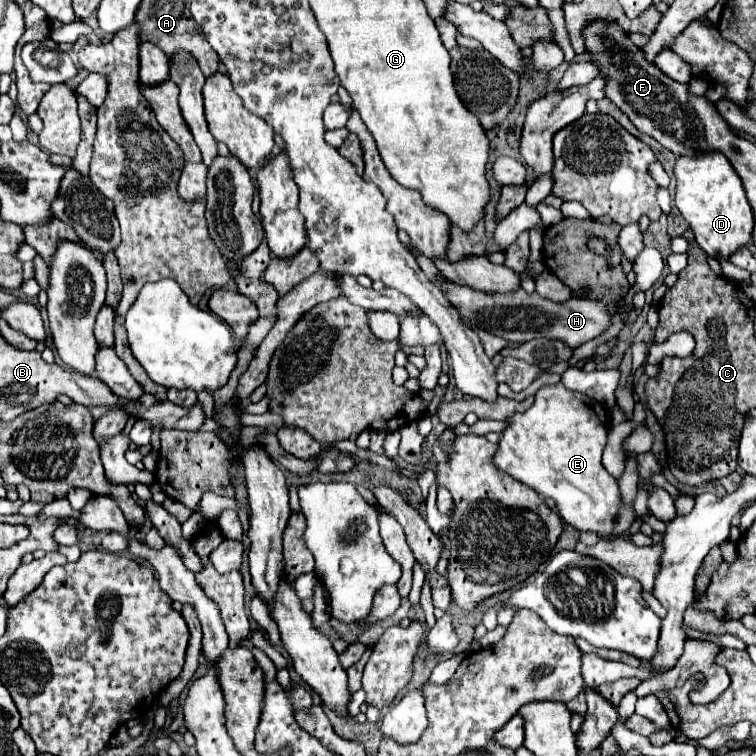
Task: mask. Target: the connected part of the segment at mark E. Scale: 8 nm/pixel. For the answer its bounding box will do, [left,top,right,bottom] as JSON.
[496,384,622,538]

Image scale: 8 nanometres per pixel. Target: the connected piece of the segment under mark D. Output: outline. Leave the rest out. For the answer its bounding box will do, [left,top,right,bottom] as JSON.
[674,152,752,260]

